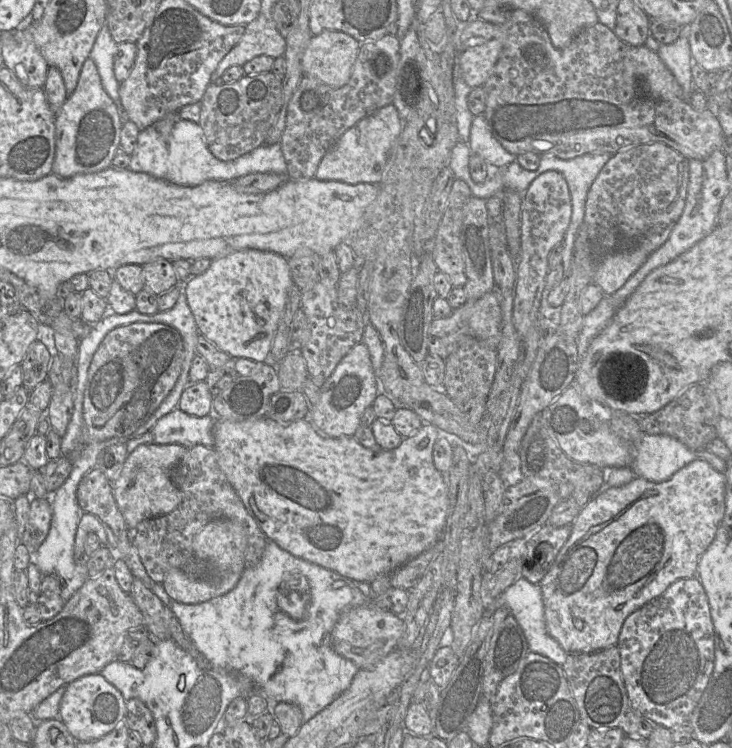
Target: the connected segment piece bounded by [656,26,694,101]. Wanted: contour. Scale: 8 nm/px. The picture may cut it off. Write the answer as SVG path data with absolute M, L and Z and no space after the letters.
M682 26L679 38L672 44L660 44L656 53L681 86L684 99L689 101L694 86L688 26Z

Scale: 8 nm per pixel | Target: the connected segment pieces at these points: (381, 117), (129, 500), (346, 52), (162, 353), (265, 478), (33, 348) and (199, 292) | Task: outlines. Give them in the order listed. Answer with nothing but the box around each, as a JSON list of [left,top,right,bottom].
[[315,104,402,184],[112,444,187,528],[301,30,360,88],[80,323,185,444],[213,417,448,583],[21,340,51,391],[186,249,294,364]]

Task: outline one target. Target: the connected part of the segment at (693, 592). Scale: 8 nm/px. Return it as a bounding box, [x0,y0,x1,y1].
[617,577,715,729]

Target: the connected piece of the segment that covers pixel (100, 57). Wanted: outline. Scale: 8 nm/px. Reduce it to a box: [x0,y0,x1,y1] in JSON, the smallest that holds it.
[89,24,123,109]

